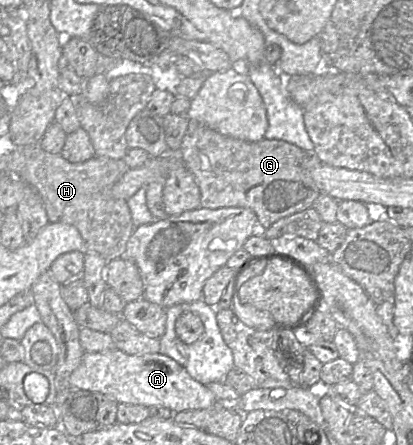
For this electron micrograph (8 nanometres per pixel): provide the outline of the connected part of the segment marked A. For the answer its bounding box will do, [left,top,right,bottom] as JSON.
[70,349,218,413]

